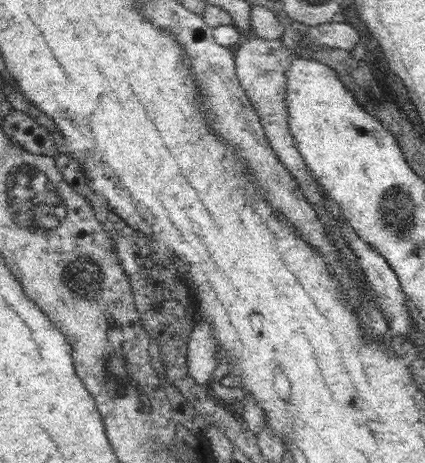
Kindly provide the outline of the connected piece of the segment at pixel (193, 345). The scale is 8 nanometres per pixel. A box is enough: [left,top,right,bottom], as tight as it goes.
[187,320,218,383]

